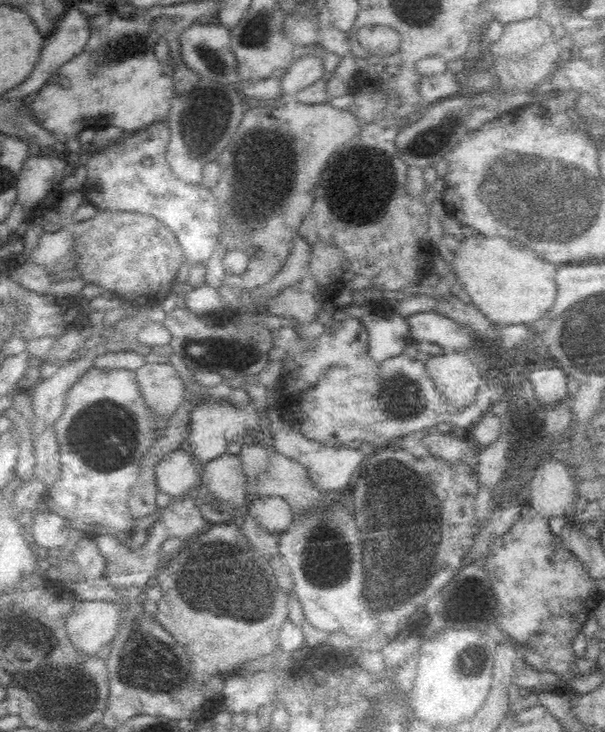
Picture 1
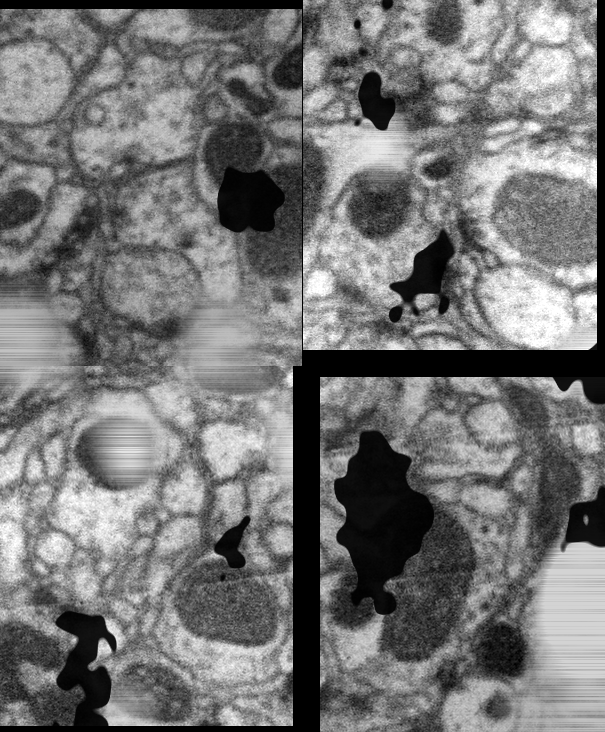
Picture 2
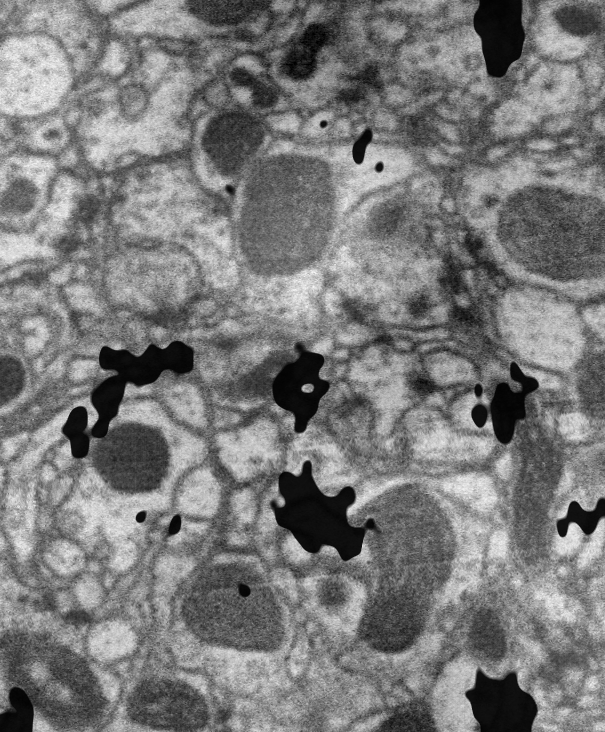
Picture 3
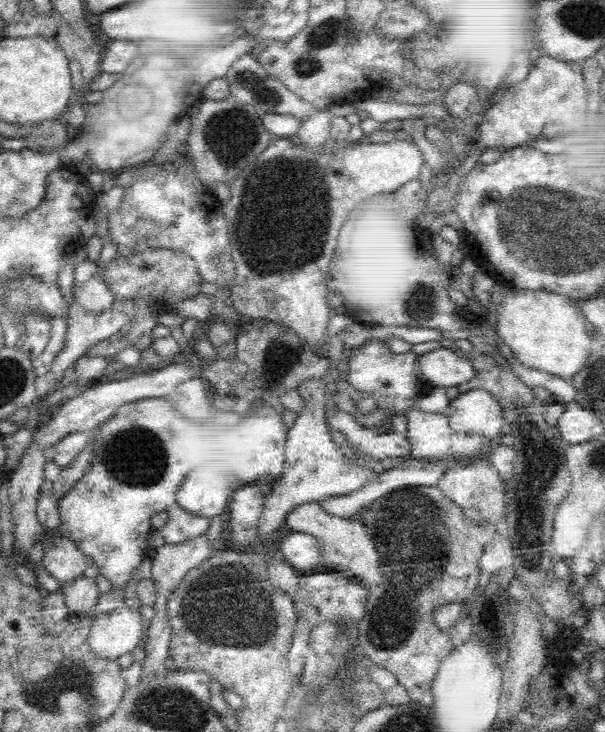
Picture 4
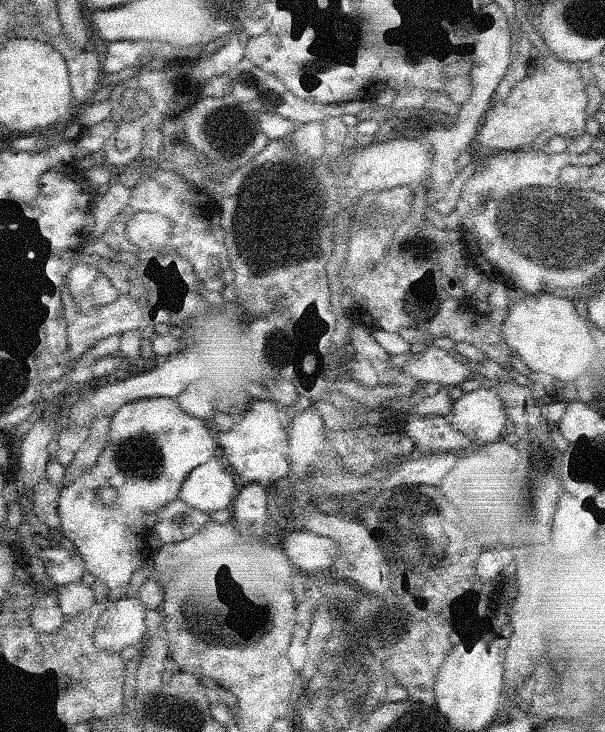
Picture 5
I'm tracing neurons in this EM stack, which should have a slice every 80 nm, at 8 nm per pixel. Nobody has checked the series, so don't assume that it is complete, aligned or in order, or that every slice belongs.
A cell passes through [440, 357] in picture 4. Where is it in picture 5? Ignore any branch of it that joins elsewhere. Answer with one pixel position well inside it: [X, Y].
[435, 365]

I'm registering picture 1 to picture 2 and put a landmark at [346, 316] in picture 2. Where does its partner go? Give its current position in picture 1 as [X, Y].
[332, 299]

